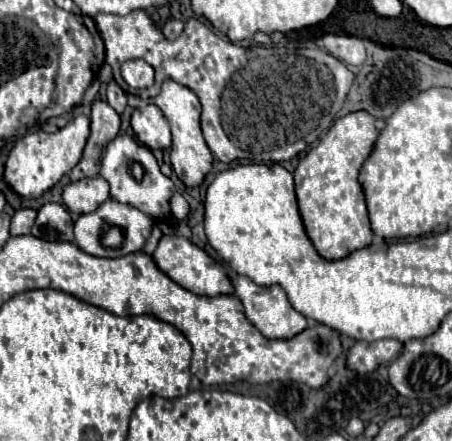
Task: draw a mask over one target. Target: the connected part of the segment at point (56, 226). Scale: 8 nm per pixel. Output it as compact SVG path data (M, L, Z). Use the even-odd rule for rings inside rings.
M45 204L33 224L33 236L43 240L73 242L73 220L65 206Z

